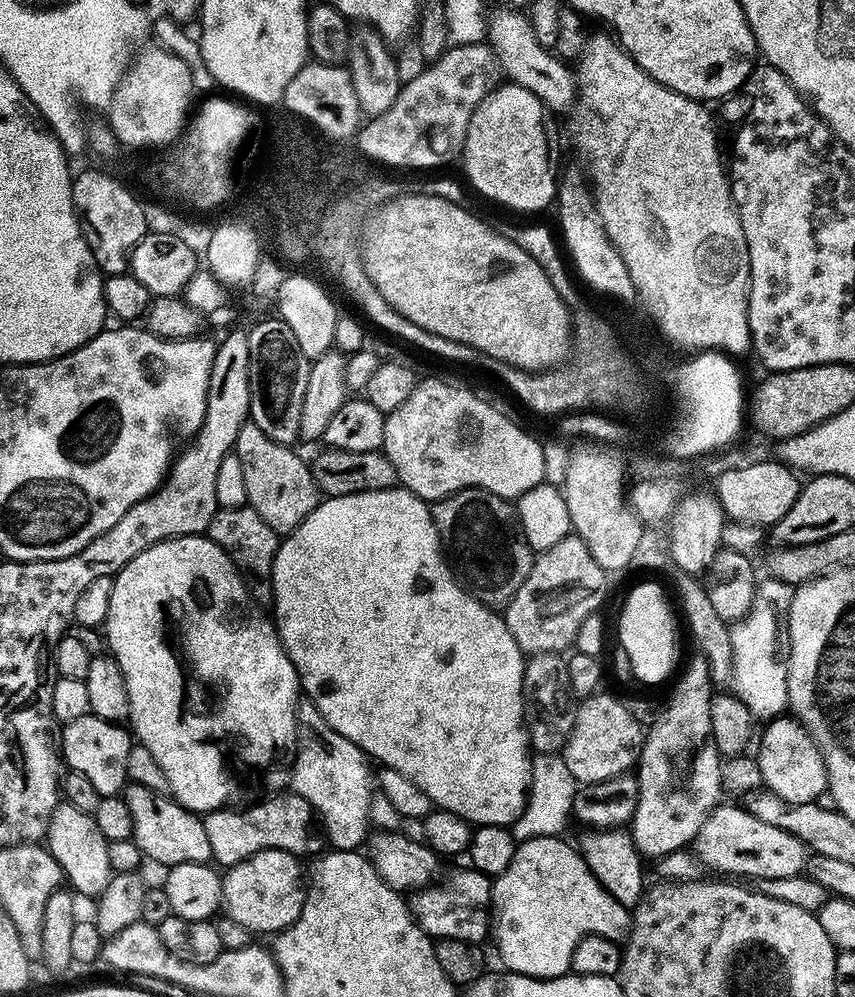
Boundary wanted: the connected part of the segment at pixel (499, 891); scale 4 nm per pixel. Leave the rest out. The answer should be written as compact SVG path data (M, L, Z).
M557 836L534 837L521 840L510 858L510 866L492 880L490 905L490 936L496 939L496 952L505 969L523 976L536 976L539 980L555 980L572 967L574 946L583 936L601 936L617 942L627 941L632 930L632 913L626 905L618 902L594 878L583 856Z

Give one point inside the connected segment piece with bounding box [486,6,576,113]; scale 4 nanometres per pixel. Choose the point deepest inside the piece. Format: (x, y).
(511, 37)

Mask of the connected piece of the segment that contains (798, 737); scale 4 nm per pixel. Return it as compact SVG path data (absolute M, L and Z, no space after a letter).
M780 715L764 724L760 753L755 760L760 764L763 787L786 802L811 804L828 792L828 771L820 747L807 728L791 715Z

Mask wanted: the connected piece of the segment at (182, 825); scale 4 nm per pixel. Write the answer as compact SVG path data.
M129 783L122 795L126 806L130 806L130 818L134 818L132 840L150 859L157 860L163 866L186 862L207 864L212 860L206 826L197 813L186 810L171 795L155 792L146 786Z

